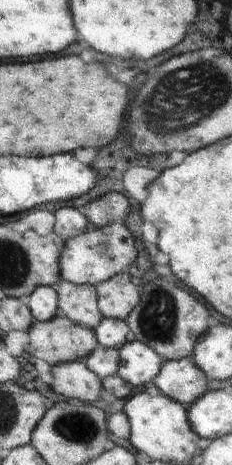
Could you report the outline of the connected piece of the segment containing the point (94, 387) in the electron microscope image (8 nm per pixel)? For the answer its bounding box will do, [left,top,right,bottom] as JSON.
[49,360,101,403]

